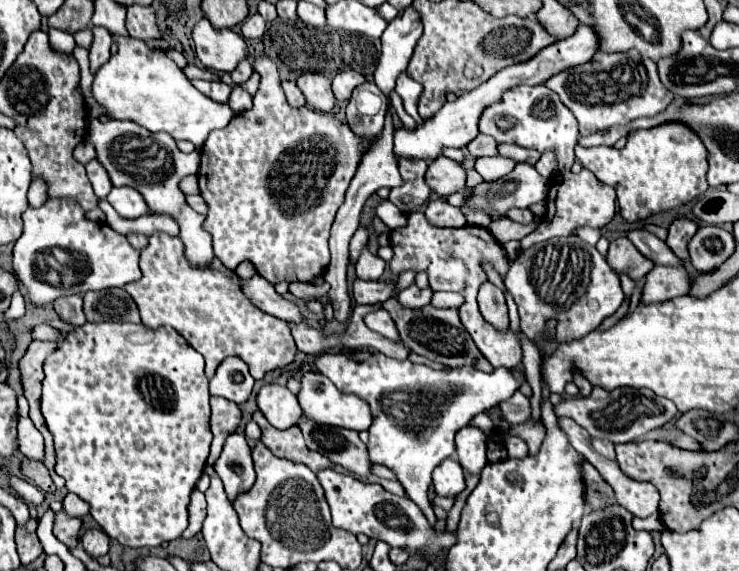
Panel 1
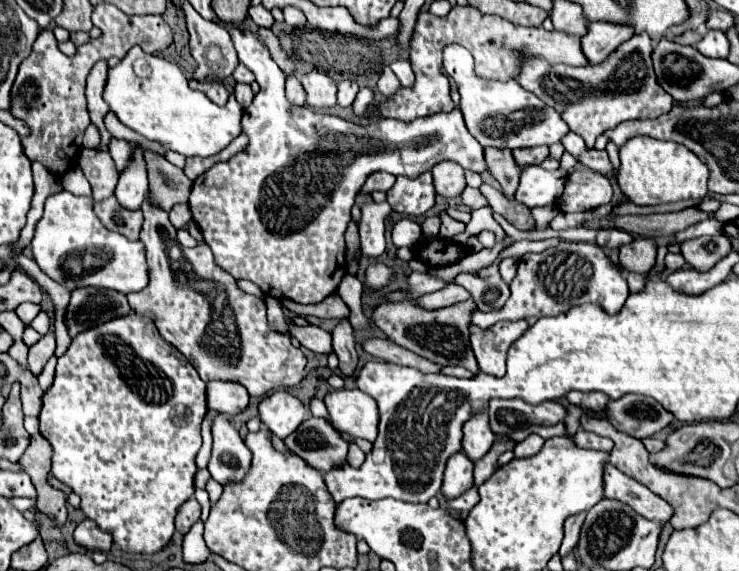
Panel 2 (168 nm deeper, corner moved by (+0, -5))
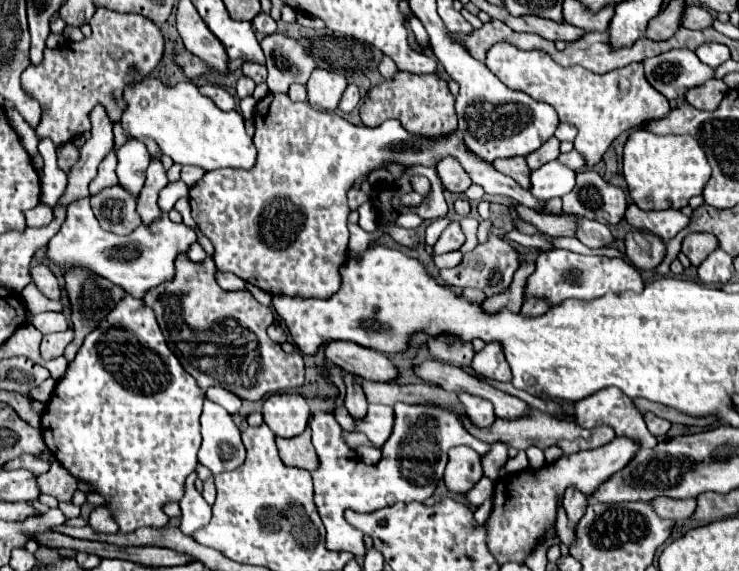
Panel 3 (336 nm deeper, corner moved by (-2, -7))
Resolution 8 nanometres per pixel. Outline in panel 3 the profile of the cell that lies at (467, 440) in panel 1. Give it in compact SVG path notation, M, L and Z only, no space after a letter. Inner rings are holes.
M459 393L459 401L467 411L467 419L471 419L475 427L491 427L491 421L495 421L495 413L487 399L481 399L469 393Z

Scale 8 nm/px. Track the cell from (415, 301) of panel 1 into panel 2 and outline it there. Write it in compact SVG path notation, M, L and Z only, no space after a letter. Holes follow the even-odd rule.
M447 285L441 291L419 297L417 305L421 305L423 309L439 309L439 307L449 307L449 305L455 305L459 301L465 301L469 297L471 297L471 293L467 289L461 289L459 285Z

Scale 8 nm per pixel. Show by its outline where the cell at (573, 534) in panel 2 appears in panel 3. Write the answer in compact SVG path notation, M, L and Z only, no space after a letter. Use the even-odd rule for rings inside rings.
M567 489L565 491L565 499L563 499L563 507L567 511L567 517L569 517L569 523L575 525L579 523L579 519L583 517L583 511L587 507L587 497L575 489Z

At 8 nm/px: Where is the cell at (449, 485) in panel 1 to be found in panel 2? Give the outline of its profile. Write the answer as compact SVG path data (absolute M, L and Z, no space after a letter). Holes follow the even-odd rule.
M459 451L451 455L447 461L441 493L447 499L453 499L471 487L473 487L473 461L469 461L469 457L465 457L465 453Z

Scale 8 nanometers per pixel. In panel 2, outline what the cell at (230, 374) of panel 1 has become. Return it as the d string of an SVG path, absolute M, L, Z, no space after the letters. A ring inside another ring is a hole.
M211 381L207 383L207 407L221 411L229 417L241 413L249 403L249 393L245 387L229 381Z

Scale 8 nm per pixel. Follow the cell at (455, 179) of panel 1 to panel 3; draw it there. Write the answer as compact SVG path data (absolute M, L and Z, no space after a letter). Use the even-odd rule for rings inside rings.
M453 157L441 159L437 163L437 173L443 183L443 189L451 193L465 193L471 187L471 177L467 175L467 171L463 171L459 161Z

